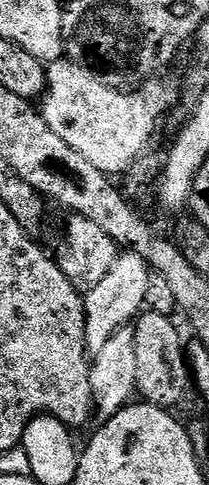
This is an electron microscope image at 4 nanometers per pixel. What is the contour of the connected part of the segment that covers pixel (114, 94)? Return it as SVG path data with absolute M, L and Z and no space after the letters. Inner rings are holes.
M60 59L47 65L47 92L41 98L41 112L45 123L49 123L73 151L85 155L97 171L116 175L127 168L128 172L146 154L143 152L154 139L159 124L178 101L181 101L180 86L176 82L174 85L167 75L156 75L134 91L124 91L106 85L86 65Z

